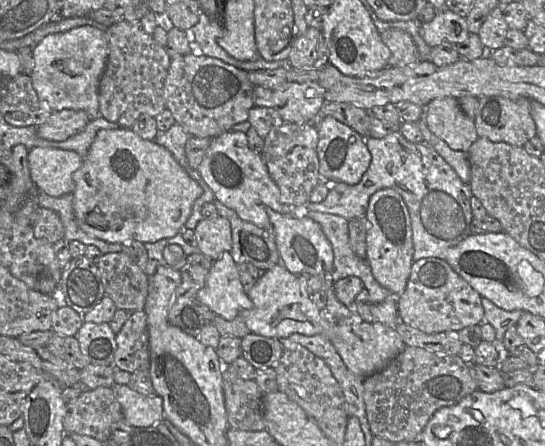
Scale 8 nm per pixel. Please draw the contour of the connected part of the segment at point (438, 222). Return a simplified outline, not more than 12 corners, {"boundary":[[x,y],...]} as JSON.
{"boundary":[[365,138],[359,183],[328,182],[293,209],[365,216],[391,188],[405,201],[413,261],[446,259],[471,234],[472,191],[426,143]]}

